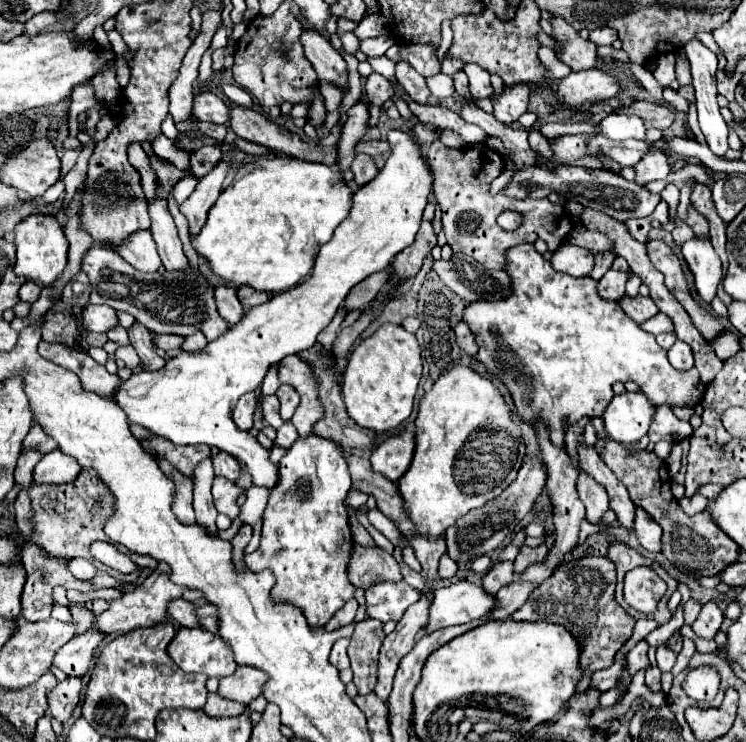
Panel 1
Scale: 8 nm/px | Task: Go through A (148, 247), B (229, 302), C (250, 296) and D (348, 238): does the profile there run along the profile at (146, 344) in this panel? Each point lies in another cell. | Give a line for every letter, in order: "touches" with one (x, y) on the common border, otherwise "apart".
A: apart
B: apart
C: apart
D: touches (156, 369)

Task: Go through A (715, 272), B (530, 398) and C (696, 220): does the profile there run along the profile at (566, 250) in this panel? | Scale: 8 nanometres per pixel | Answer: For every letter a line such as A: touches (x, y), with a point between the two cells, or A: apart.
A: apart
B: touches (565, 273)
C: apart

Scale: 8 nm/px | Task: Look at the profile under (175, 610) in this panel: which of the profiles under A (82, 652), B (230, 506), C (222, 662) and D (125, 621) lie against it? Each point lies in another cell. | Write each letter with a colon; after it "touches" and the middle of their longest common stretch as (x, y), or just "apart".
A: apart
B: apart
C: touches (189, 627)
D: touches (168, 605)

